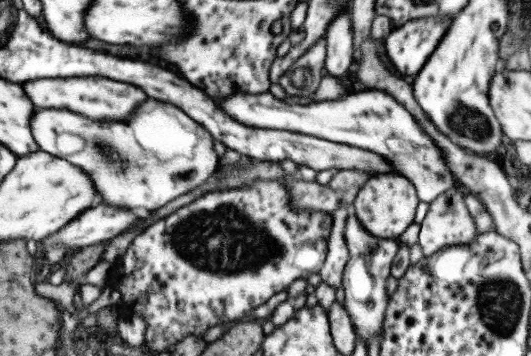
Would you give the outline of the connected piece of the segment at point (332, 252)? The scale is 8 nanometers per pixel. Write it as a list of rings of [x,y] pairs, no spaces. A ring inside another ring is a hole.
[[[346,205],[346,207],[338,207],[331,213],[332,224],[326,243],[326,256],[317,273],[320,281],[334,290],[341,286],[342,271],[348,258],[348,251],[343,239],[343,228],[349,209],[351,210]]]

